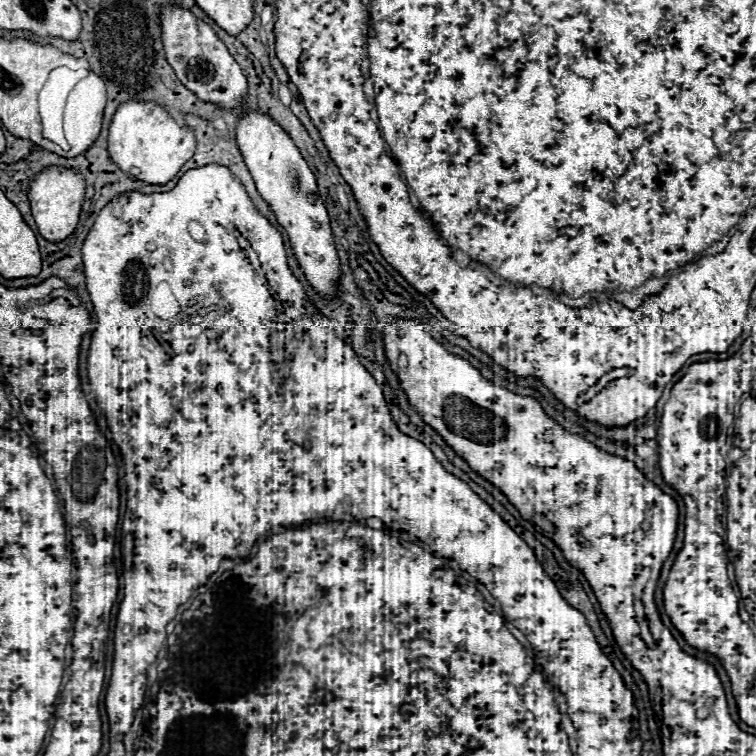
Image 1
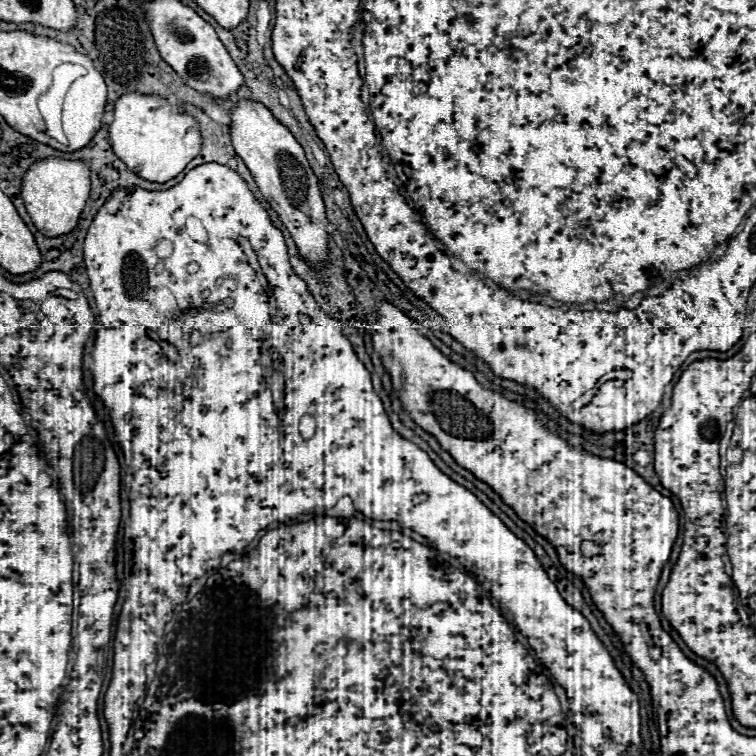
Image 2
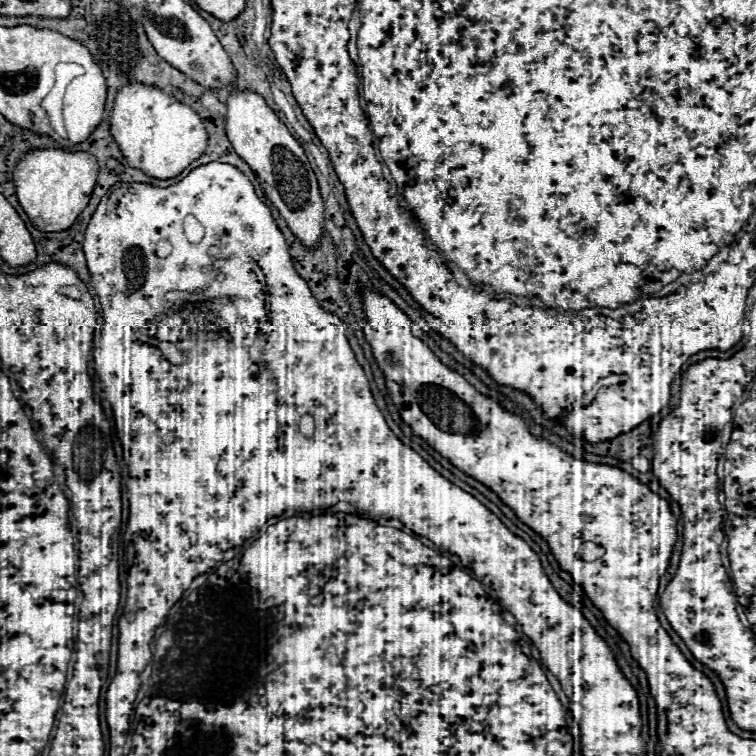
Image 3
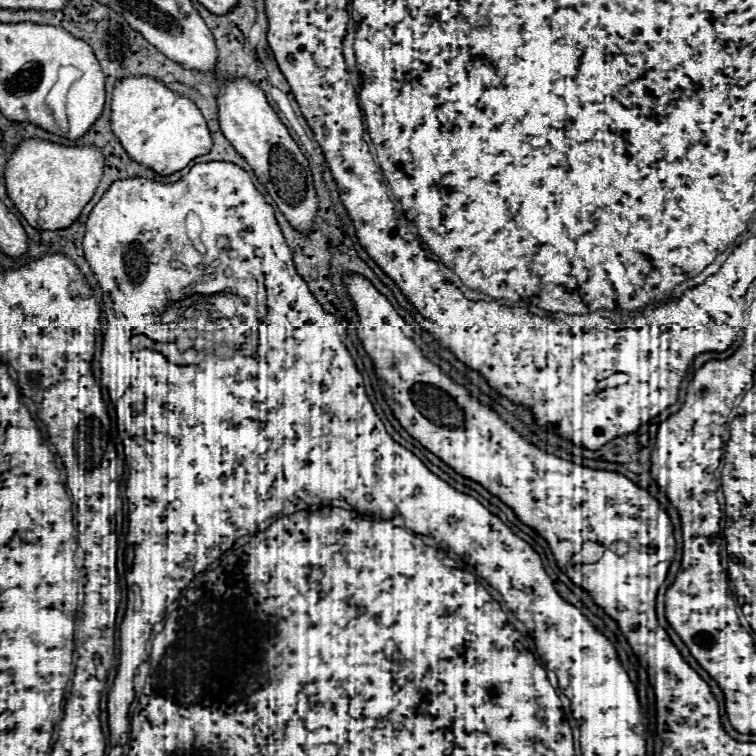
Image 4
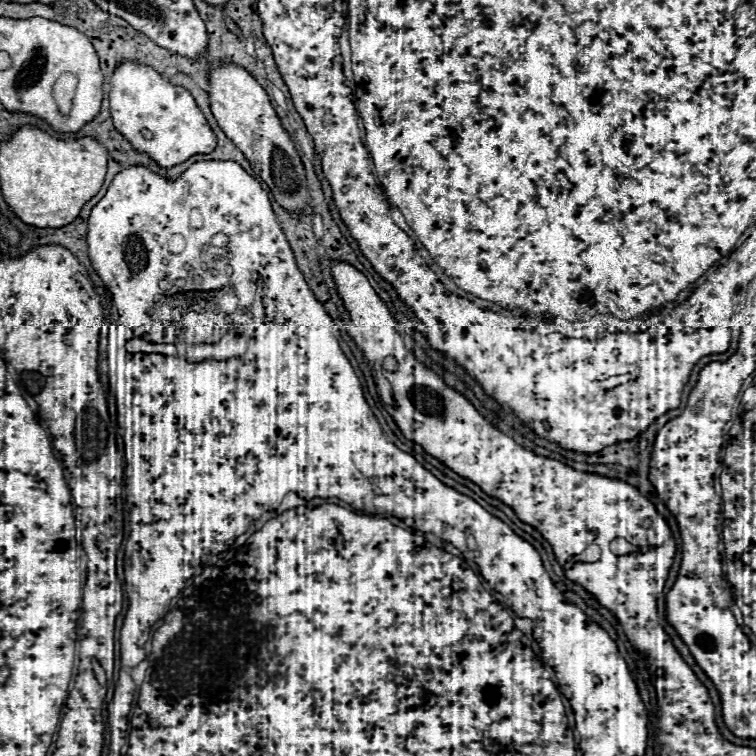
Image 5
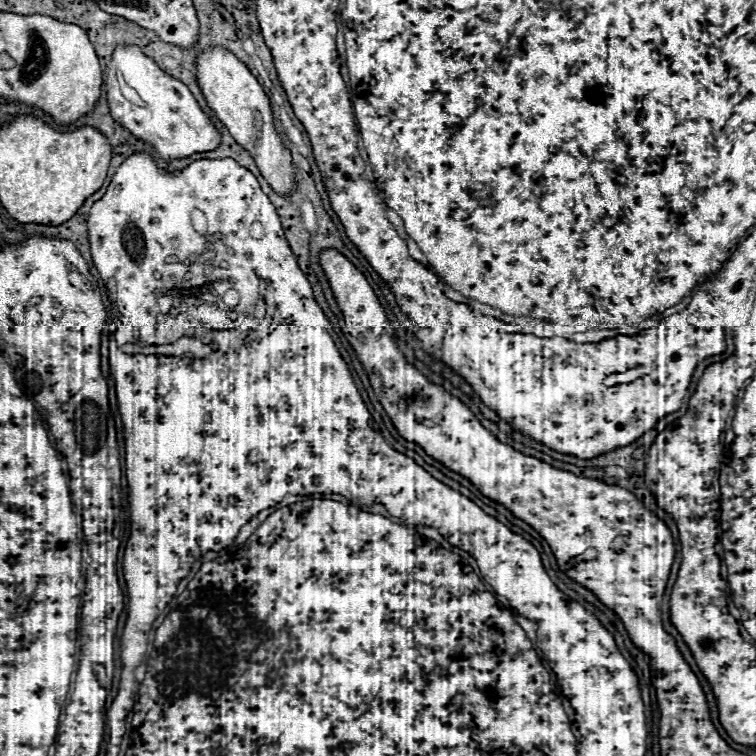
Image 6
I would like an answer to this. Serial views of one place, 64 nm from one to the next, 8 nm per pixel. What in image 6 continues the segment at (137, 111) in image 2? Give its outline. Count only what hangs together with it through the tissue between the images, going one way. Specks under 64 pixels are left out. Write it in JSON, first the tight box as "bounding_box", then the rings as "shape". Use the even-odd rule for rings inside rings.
{"bounding_box":[106,46,220,162],"shape":[[[136,46],[118,48],[112,54],[106,74],[108,74],[108,78],[106,78],[108,104],[110,104],[112,118],[120,126],[124,126],[136,140],[152,146],[154,152],[162,160],[168,162],[168,160],[188,158],[196,152],[210,152],[210,150],[218,148],[220,134],[218,134],[216,126],[210,122],[210,118],[202,112],[202,108],[194,100],[192,92],[180,80],[174,80],[172,76],[164,74],[154,64],[154,60],[150,60],[148,56],[144,56],[140,52],[140,48],[136,48]],[[118,72],[122,74],[124,82],[138,92],[138,96],[146,102],[146,106],[136,106],[122,96],[120,84],[118,84]]]}

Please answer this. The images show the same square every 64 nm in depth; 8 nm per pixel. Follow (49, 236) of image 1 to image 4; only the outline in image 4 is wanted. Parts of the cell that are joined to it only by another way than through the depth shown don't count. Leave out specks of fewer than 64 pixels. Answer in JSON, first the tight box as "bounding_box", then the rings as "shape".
{"bounding_box":[6,138,104,230],"shape":[[[30,138],[6,160],[6,192],[36,230],[64,230],[92,200],[102,170],[104,158],[94,146],[62,146]]]}

